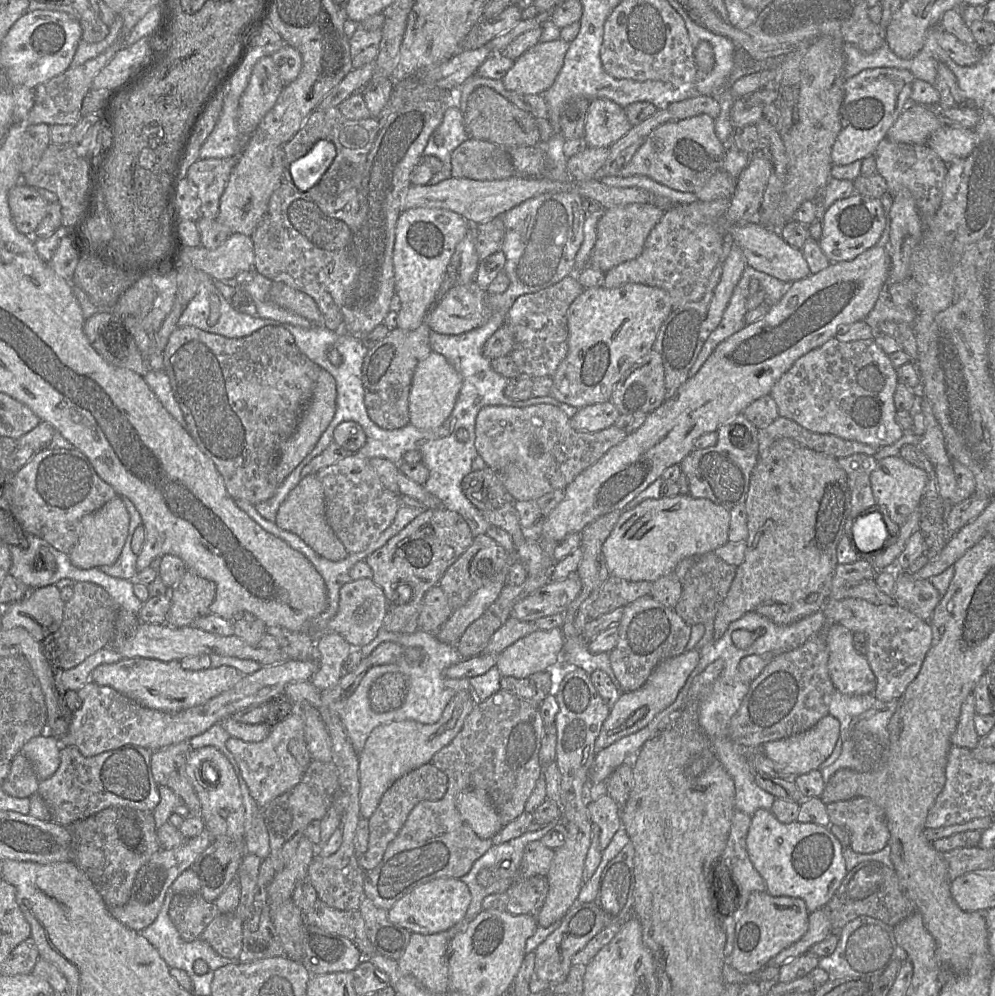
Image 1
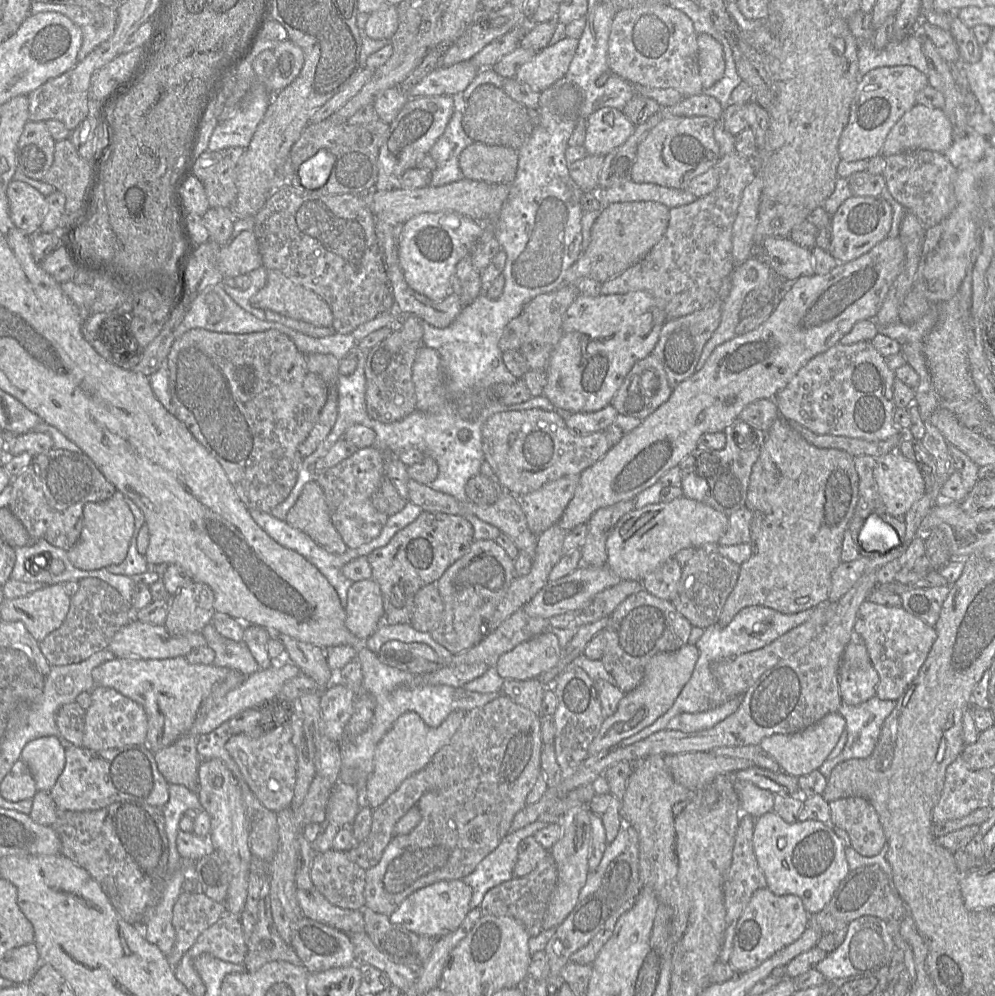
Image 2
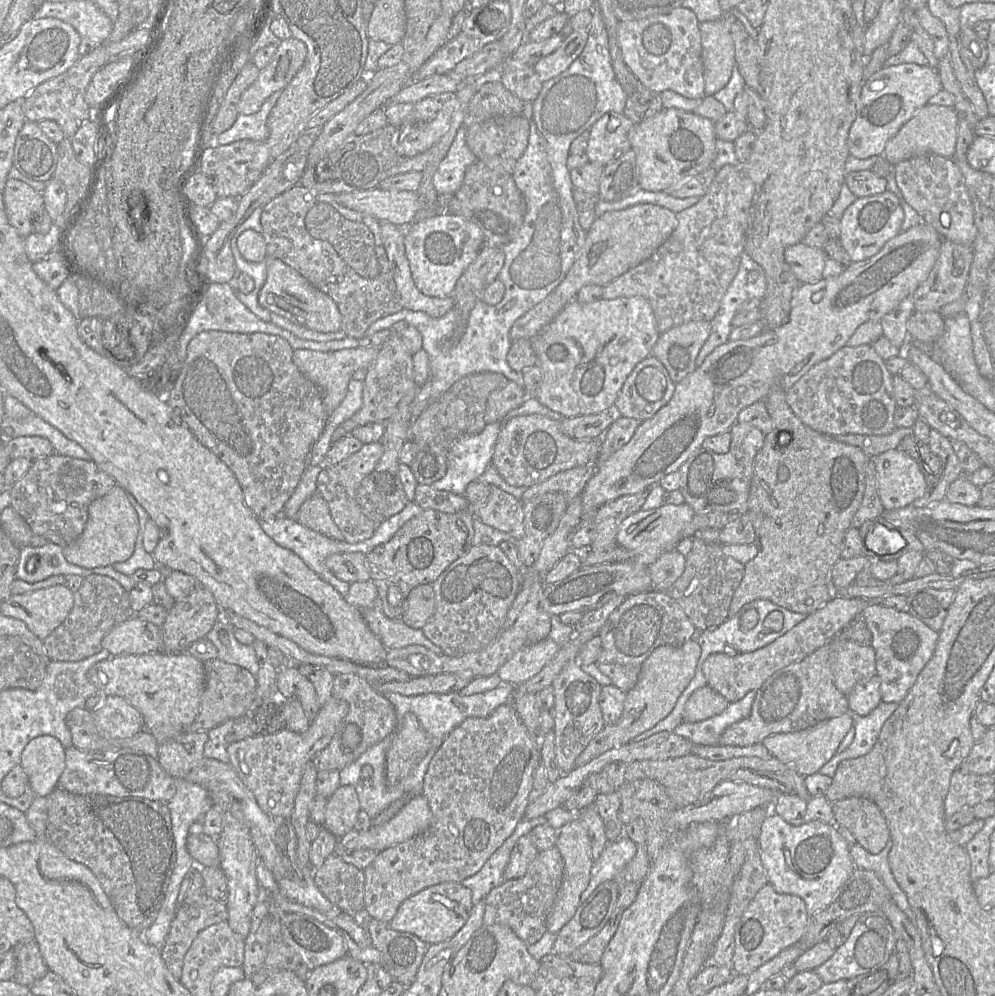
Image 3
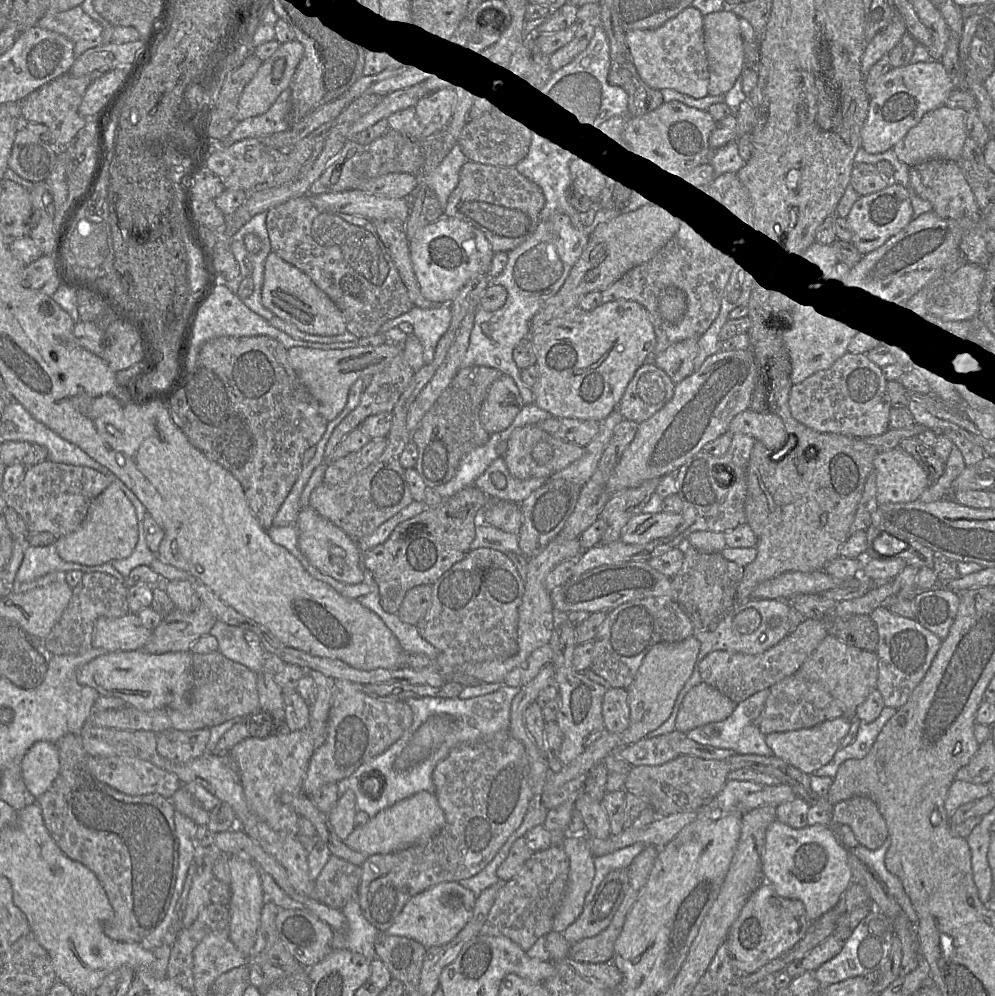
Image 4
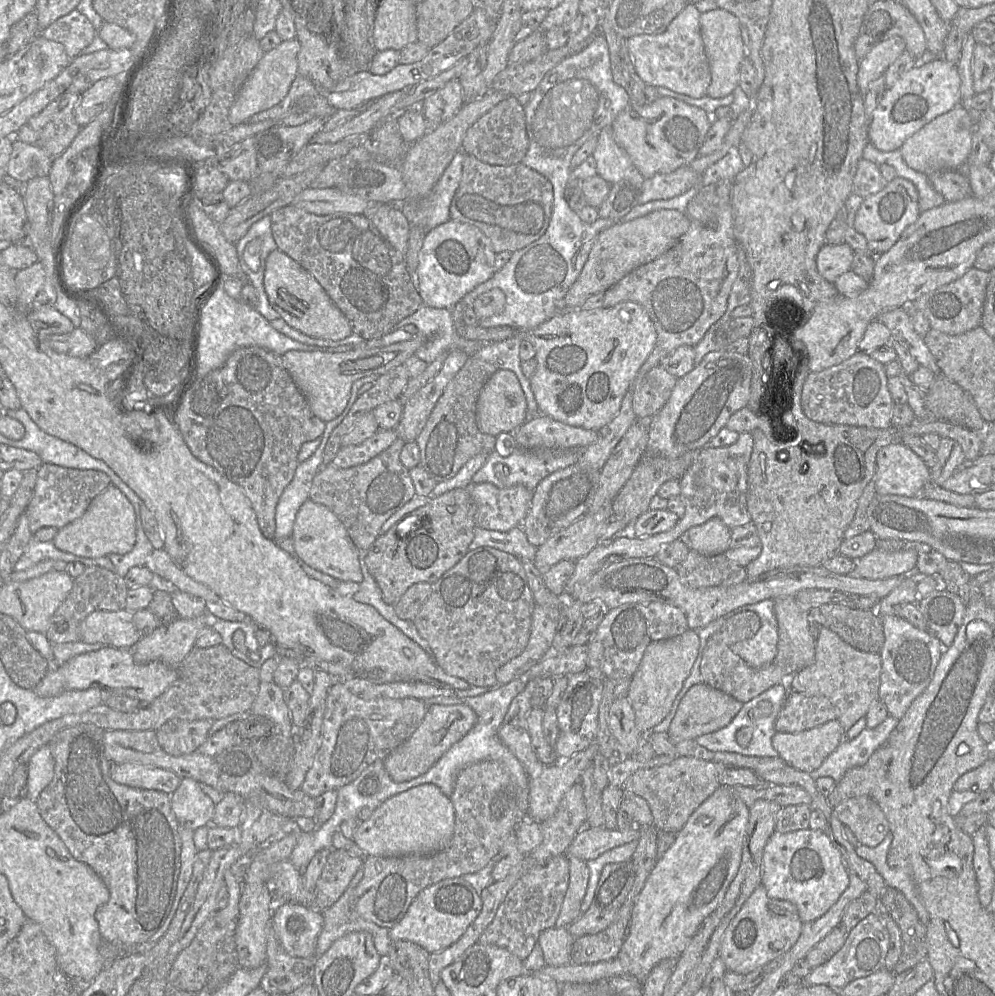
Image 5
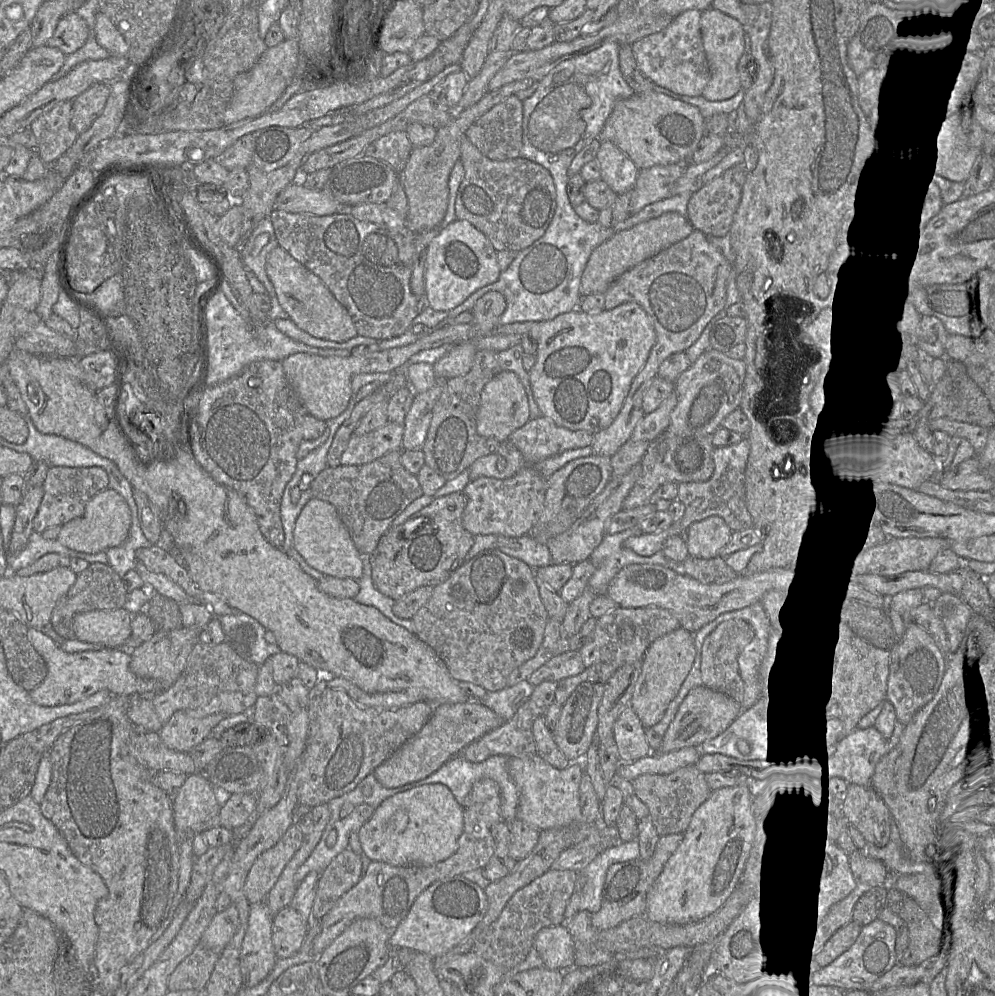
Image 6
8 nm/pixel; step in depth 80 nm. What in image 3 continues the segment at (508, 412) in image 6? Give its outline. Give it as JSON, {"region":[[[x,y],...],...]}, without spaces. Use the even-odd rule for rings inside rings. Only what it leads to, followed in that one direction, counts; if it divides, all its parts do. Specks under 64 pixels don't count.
{"region":[[[512,381],[500,389],[493,391],[487,401],[485,422],[491,424],[503,419],[506,414],[521,406],[527,397],[525,388]]]}

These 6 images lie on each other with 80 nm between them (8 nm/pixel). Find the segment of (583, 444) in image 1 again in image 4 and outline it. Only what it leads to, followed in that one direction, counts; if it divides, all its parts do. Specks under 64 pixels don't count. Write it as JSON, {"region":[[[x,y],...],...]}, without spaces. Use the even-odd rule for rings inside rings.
{"region":[[[531,424],[516,428],[508,438],[508,446],[503,454],[506,466],[517,479],[544,477],[550,478],[554,473],[566,468],[578,460],[584,453],[584,447],[556,438]]]}

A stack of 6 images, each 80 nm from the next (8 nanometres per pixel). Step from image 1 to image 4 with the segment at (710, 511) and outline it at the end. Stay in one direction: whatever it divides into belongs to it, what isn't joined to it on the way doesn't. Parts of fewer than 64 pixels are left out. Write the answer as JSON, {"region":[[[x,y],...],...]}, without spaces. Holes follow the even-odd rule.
{"region":[[[664,510],[634,515],[622,530],[621,540],[627,544],[646,544],[657,538],[672,534],[682,523],[681,513]]]}

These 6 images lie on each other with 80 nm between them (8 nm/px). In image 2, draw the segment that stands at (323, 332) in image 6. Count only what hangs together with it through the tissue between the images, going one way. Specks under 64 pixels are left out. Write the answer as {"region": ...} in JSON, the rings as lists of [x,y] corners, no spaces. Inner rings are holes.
{"region":[[[268,270],[265,286],[251,297],[250,303],[254,308],[272,310],[315,326],[332,327],[333,324],[333,314],[330,306],[312,290],[292,281],[279,270]]]}

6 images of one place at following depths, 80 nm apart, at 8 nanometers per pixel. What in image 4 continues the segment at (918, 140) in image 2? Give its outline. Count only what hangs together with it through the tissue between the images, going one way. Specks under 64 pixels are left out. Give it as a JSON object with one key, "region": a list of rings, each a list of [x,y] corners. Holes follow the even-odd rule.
{"region":[[[945,105],[931,110],[892,149],[897,158],[908,166],[914,166],[931,159],[956,162],[968,137],[965,123],[966,114],[967,110],[964,108],[951,108]]]}

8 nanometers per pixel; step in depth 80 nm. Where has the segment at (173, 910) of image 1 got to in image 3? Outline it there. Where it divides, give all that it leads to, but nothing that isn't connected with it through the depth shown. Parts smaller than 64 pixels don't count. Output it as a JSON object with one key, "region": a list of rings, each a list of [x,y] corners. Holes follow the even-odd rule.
{"region":[[[207,895],[192,904],[178,907],[171,923],[170,932],[161,948],[161,955],[172,976],[180,980],[184,957],[198,934],[204,929],[227,921],[225,904]]]}

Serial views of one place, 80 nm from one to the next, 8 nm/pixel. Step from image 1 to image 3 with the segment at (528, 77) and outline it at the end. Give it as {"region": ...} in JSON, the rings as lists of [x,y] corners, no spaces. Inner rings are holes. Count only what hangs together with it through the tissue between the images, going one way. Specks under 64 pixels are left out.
{"region":[[[588,30],[572,31],[555,51],[533,64],[539,79],[544,83],[564,72],[582,53],[587,38]]]}

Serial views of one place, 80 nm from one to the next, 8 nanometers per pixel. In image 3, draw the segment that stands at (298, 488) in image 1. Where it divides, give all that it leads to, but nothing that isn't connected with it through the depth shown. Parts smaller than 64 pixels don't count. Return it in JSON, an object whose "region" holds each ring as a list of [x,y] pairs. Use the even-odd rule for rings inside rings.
{"region":[[[318,492],[311,495],[301,505],[296,520],[328,538],[337,541],[344,540],[341,531],[332,519],[327,501]]]}

